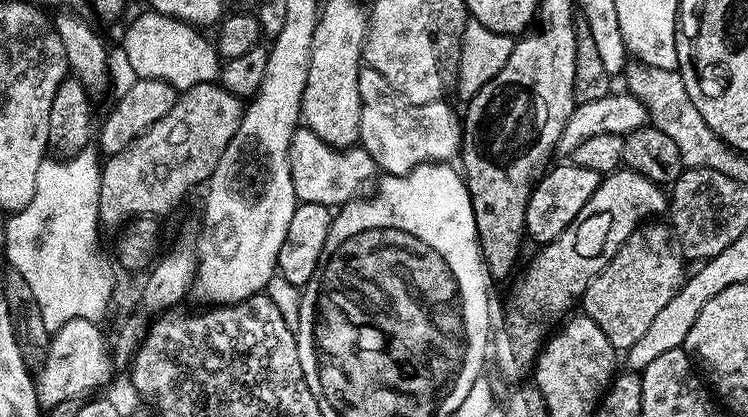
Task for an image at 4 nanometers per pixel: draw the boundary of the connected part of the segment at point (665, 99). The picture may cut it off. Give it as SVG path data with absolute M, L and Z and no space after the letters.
M634 62L626 66L625 78L627 91L638 97L647 106L651 125L662 130L677 143L685 167L724 171L724 160L720 160L720 164L712 164L712 160L716 160L716 156L712 156L712 152L716 152L716 148L712 148L712 144L719 144L722 139L706 126L706 120L702 118L702 114L699 113L690 94L686 93L686 86L682 81L679 69L663 70Z

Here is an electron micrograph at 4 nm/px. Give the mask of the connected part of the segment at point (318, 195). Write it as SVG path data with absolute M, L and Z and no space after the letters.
M303 126L296 127L290 138L288 162L297 201L301 204L321 204L331 209L357 199L363 193L360 191L368 183L369 187L378 176L374 158L370 158L365 148L359 146L335 148L322 142L318 134Z

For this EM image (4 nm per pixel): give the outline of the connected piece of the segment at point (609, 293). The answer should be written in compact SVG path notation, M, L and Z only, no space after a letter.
M656 222L640 225L626 238L626 242L615 252L614 258L588 283L587 290L580 299L581 306L584 306L583 313L600 326L610 344L618 352L626 352L642 338L643 334L646 334L647 327L654 322L655 315L670 302L686 278L686 271L684 272L686 262L674 243L671 229L665 223L664 225L652 223Z

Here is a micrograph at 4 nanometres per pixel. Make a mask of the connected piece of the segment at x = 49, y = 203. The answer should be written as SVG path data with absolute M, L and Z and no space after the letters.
M85 150L79 155L72 155L67 158L46 158L38 166L38 178L34 182L34 198L30 198L30 206L26 206L21 212L13 212L7 217L8 225L4 228L4 252L8 255L8 264L30 282L30 290L34 290L34 298L38 298L38 306L41 307L42 316L48 330L53 333L58 331L66 322L74 318L83 320L103 321L103 316L108 312L108 303L112 300L112 268L114 264L111 259L108 260L100 253L100 232L102 225L100 222L100 170L101 161L95 160L91 156L91 151Z

